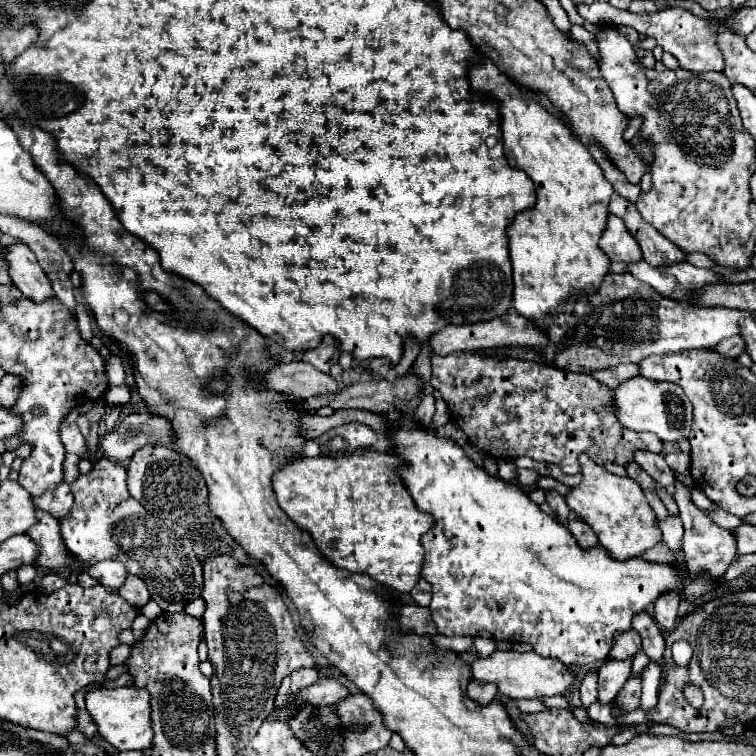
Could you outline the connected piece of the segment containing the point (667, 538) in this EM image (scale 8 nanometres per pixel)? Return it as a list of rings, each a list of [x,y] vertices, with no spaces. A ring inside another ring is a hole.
[[[669,517],[669,519],[663,519],[663,521],[657,521],[661,531],[663,531],[663,541],[669,545],[671,551],[679,553],[681,549],[681,537],[683,537],[683,525],[681,525],[681,519],[677,517]]]

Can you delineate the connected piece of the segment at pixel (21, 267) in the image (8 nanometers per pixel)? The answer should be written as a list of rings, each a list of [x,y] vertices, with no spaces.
[[[25,243],[9,245],[5,259],[9,261],[9,275],[15,287],[25,297],[29,297],[31,301],[45,301],[47,297],[55,297],[51,279]]]

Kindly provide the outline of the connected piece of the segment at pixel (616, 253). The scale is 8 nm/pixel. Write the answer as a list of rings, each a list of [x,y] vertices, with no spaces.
[[[609,215],[607,229],[601,235],[601,249],[609,255],[611,261],[629,263],[643,259],[637,239],[625,229],[625,223],[615,215]]]

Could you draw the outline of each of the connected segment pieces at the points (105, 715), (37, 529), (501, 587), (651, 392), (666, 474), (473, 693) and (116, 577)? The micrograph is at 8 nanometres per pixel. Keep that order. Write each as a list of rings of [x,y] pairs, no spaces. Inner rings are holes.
[[[117,687],[117,689],[95,689],[89,691],[87,711],[91,713],[93,721],[97,723],[99,735],[107,739],[113,747],[119,751],[145,751],[153,745],[153,729],[151,729],[151,705],[149,705],[149,693],[147,689],[135,689],[135,687]]]
[[[37,509],[37,523],[33,525],[33,529],[29,529],[27,535],[37,545],[41,545],[37,565],[45,569],[69,569],[71,573],[81,571],[81,565],[77,565],[73,557],[65,553],[65,543],[61,541],[61,525],[53,515]]]
[[[415,417],[395,421],[395,431],[391,441],[397,445],[399,457],[409,463],[401,469],[401,479],[415,505],[435,519],[431,531],[421,539],[425,547],[421,577],[433,587],[429,609],[441,635],[471,635],[511,643],[523,641],[531,643],[535,653],[543,657],[555,657],[567,665],[595,667],[609,657],[615,635],[629,631],[633,617],[647,611],[657,597],[677,591],[689,603],[695,603],[705,593],[721,587],[721,579],[709,577],[709,573],[691,575],[685,567],[653,563],[641,557],[617,561],[609,557],[609,551],[601,549],[601,545],[581,549],[571,531],[543,513],[523,489],[503,479],[491,479],[457,443],[425,431]]]
[[[631,377],[621,383],[615,391],[619,421],[633,431],[651,431],[661,441],[677,443],[679,439],[689,439],[693,427],[693,405],[685,393],[675,383],[649,381],[645,377]]]
[[[637,451],[635,453],[635,461],[649,473],[649,477],[653,477],[659,485],[667,487],[673,485],[673,471],[671,467],[665,463],[665,459],[661,455],[649,453],[649,451]]]
[[[471,681],[467,687],[467,693],[471,699],[475,699],[477,703],[485,705],[489,701],[495,699],[497,695],[497,685],[489,685],[489,683],[481,683],[481,681]]]
[[[101,561],[97,565],[91,565],[87,571],[105,587],[121,587],[127,577],[121,561]]]

